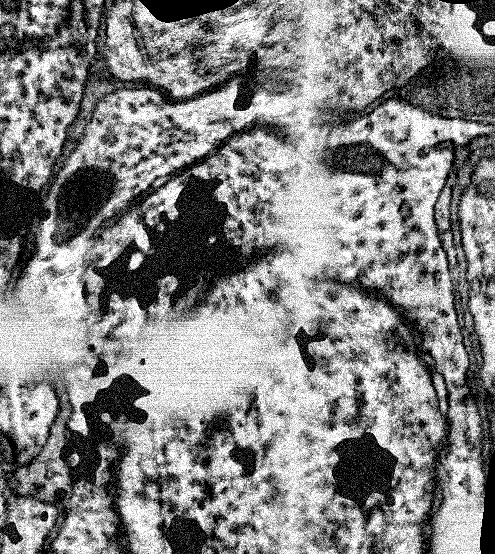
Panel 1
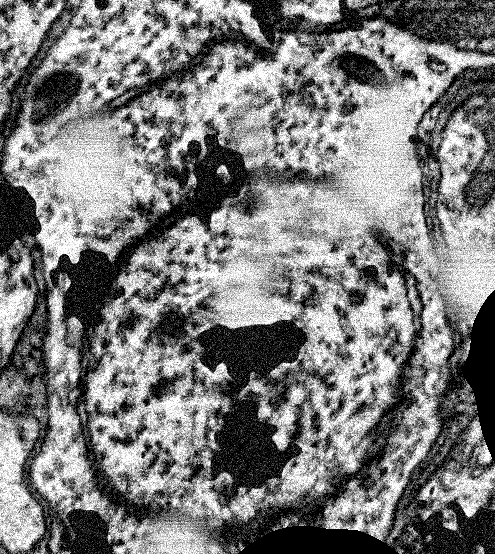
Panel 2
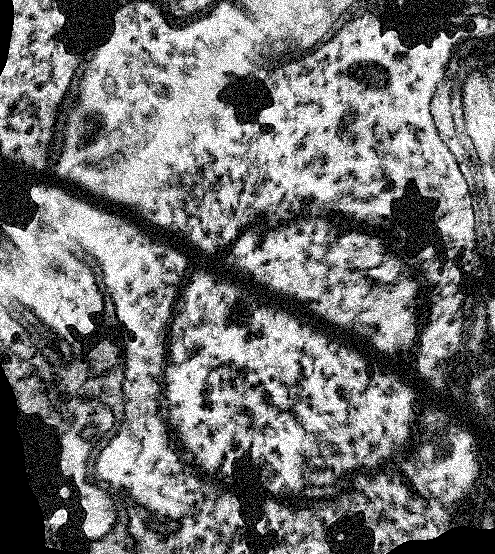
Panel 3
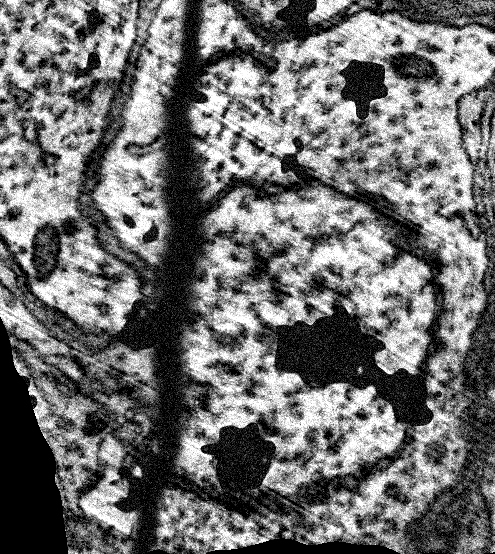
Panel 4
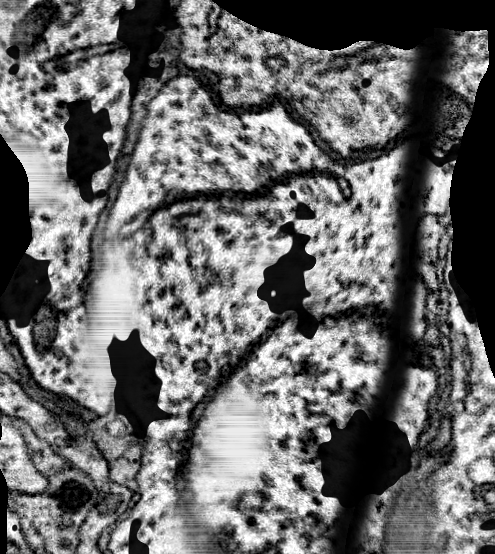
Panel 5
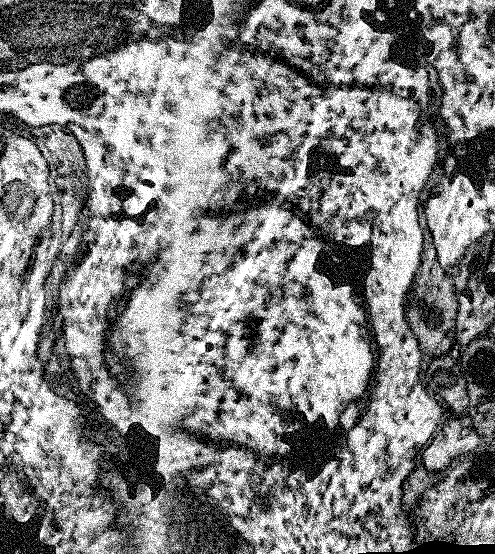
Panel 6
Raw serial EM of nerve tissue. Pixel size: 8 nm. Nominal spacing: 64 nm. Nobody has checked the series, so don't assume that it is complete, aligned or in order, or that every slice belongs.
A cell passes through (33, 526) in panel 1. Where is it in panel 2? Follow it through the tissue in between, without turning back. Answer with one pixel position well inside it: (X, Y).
(8, 514)

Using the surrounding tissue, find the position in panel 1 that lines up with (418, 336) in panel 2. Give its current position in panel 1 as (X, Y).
(440, 436)

